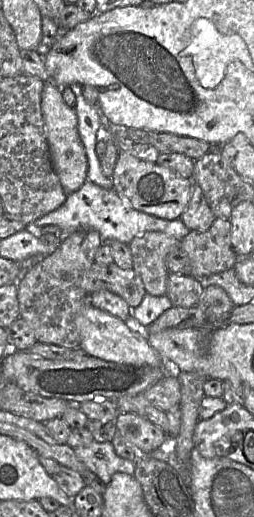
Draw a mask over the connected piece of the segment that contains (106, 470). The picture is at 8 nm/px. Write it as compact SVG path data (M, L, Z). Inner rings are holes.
M93 440L89 445L74 448L74 451L76 456L106 485L117 472L134 475L135 462L118 456L112 441Z

